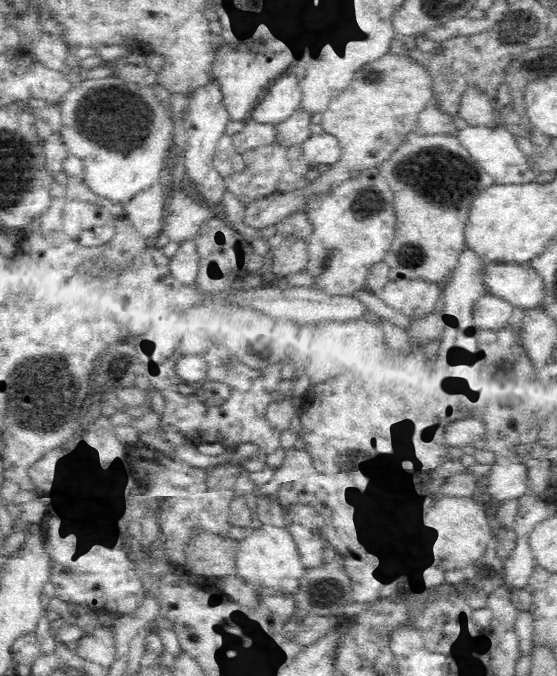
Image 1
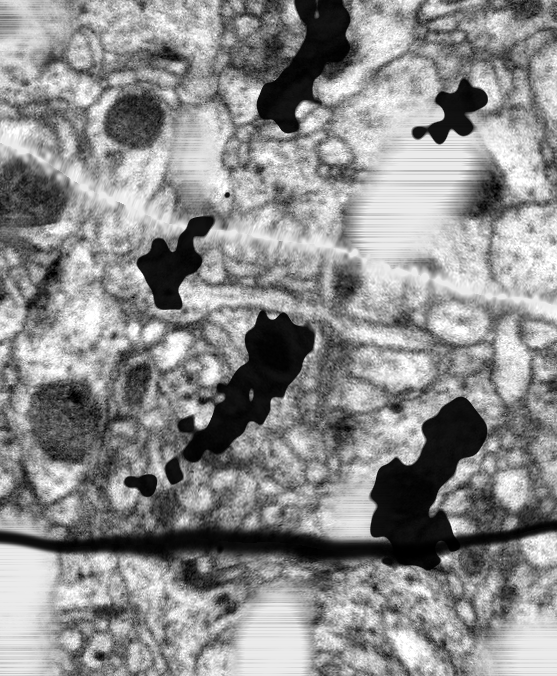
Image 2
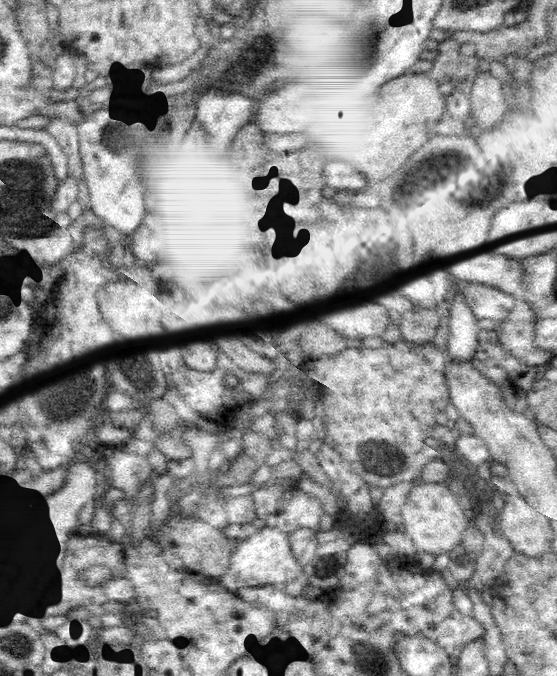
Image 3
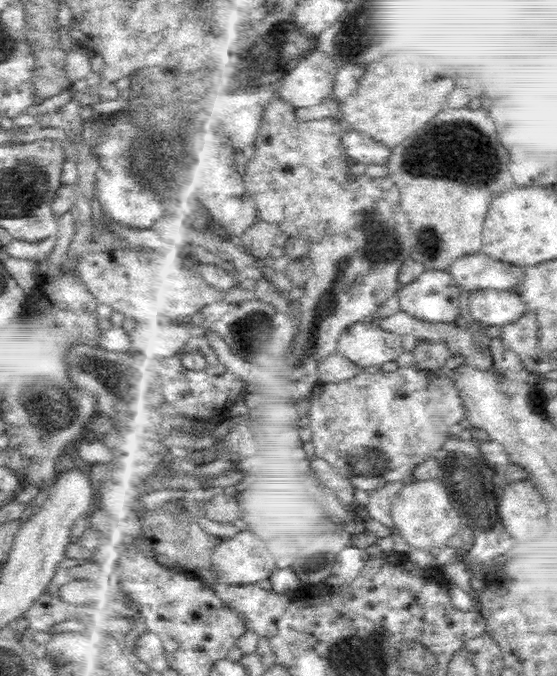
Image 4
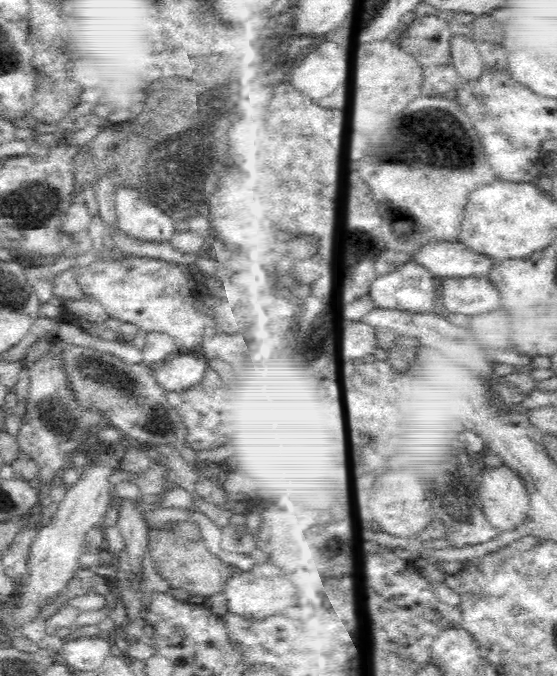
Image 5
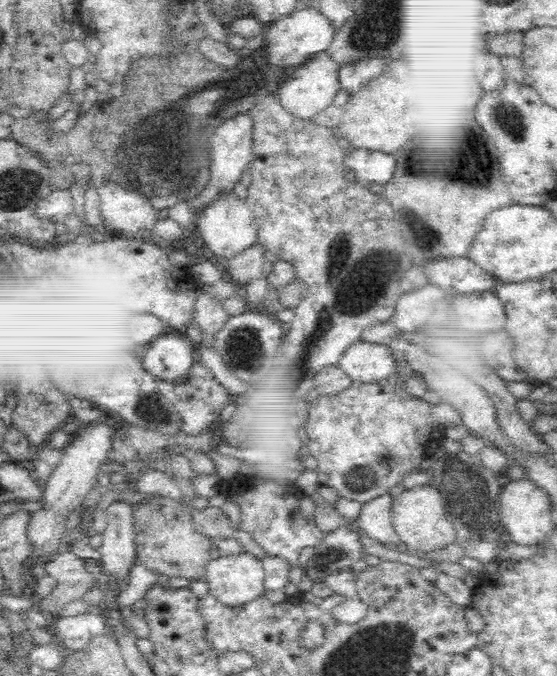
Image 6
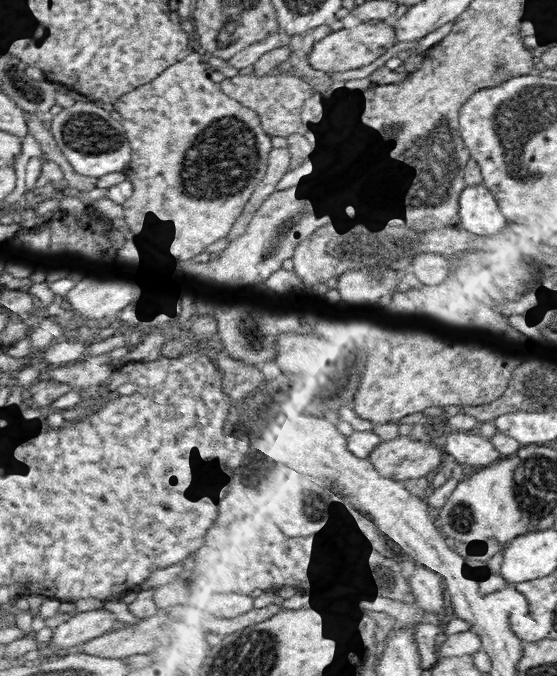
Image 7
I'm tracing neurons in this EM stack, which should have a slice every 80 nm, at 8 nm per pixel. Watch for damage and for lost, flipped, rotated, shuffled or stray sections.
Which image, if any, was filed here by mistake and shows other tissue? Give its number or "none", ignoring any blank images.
7

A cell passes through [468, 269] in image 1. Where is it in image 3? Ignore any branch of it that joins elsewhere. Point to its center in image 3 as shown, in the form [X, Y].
[463, 325]

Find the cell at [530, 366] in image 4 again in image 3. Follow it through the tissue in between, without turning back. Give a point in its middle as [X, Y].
[513, 333]

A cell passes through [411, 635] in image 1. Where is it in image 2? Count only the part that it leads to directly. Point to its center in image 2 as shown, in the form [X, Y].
[423, 658]

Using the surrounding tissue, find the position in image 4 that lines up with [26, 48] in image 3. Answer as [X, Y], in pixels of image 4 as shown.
[36, 44]

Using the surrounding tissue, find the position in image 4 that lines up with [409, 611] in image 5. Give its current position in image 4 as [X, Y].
[435, 621]

